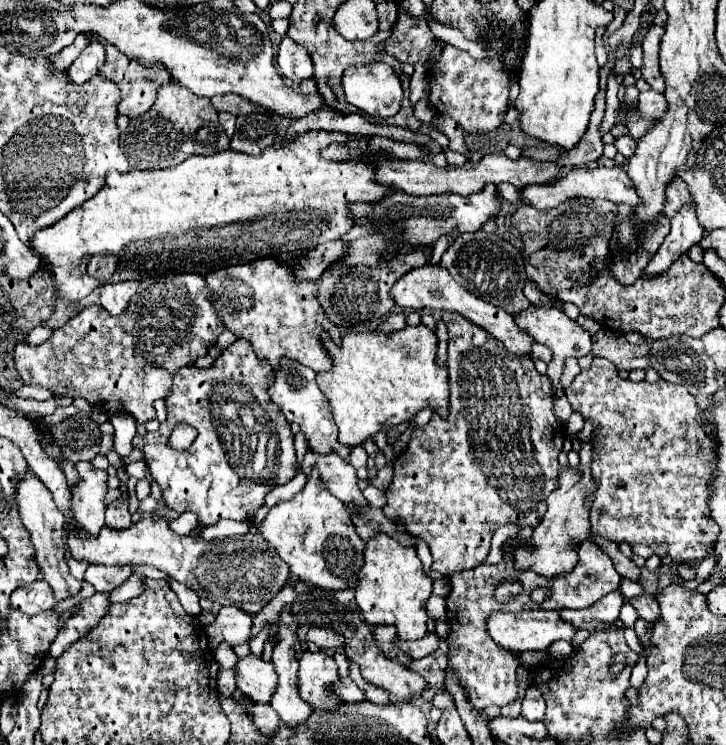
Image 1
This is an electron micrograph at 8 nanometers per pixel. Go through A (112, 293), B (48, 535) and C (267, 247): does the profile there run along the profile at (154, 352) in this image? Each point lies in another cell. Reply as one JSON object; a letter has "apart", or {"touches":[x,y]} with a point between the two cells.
{"A":{"touches":[125,309]},"B":"apart","C":{"touches":[173,273]}}

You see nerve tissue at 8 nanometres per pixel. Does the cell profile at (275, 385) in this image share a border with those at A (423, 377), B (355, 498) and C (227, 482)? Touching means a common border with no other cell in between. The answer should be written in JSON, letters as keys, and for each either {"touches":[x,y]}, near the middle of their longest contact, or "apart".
{"A":{"touches":[331,412]},"B":{"touches":[327,453]},"C":{"touches":[272,400]}}

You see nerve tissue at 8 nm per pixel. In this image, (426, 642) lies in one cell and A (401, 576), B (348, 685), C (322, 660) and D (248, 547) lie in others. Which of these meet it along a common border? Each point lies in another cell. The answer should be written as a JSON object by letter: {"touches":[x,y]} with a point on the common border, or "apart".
{"A":{"touches":[411,639]},"B":"apart","C":"apart","D":"apart"}

